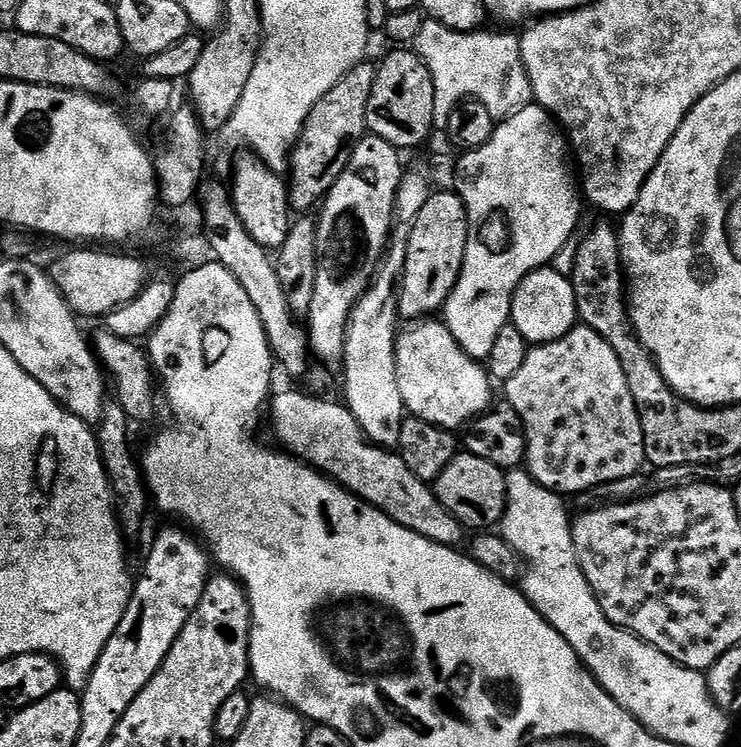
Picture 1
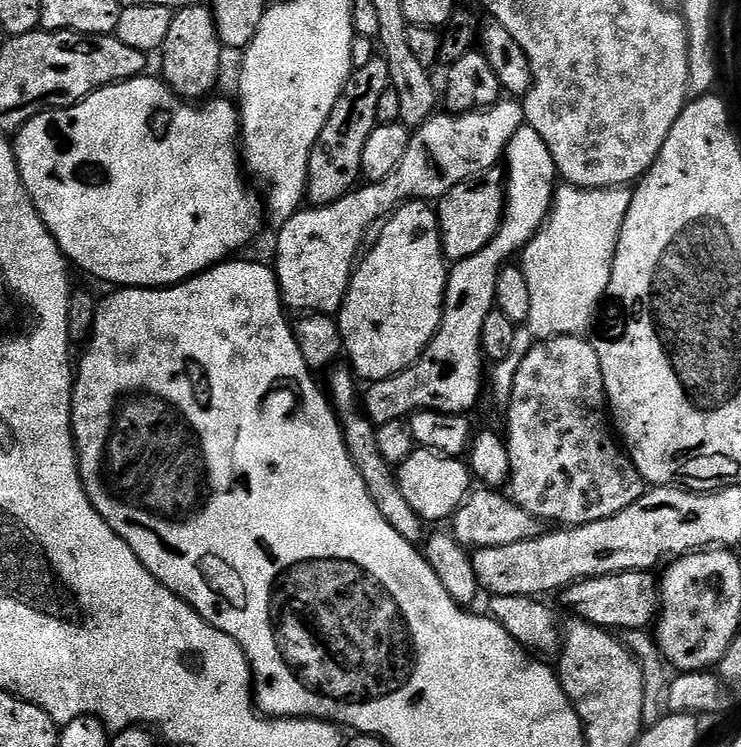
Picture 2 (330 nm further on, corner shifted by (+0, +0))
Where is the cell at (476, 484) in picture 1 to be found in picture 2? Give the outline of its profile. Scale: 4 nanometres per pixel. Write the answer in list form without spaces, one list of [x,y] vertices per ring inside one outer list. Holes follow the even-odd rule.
[[[417,447],[416,451],[396,468],[398,486],[402,486],[402,495],[410,506],[425,522],[432,520],[451,521],[474,488],[472,469],[463,459],[443,456],[441,452],[432,452],[428,448]]]

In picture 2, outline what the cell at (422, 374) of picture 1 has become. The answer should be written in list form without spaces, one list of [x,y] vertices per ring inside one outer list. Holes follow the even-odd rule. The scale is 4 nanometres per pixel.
[[[409,200],[408,203],[401,204],[391,216],[383,221],[379,231],[380,230],[380,237],[373,242],[372,249],[370,249],[370,244],[367,251],[359,257],[358,263],[352,274],[352,281],[348,287],[348,293],[338,313],[338,323],[340,326],[340,333],[342,334],[342,342],[344,343],[344,352],[346,353],[346,360],[347,356],[349,360],[347,360],[347,363],[350,365],[353,373],[364,382],[385,380],[391,376],[398,375],[402,370],[409,368],[426,350],[426,346],[435,338],[436,332],[440,329],[440,319],[444,317],[444,292],[448,288],[448,274],[450,271],[449,261],[445,260],[444,251],[442,250],[440,218],[437,209],[433,207],[431,203],[423,200]]]

